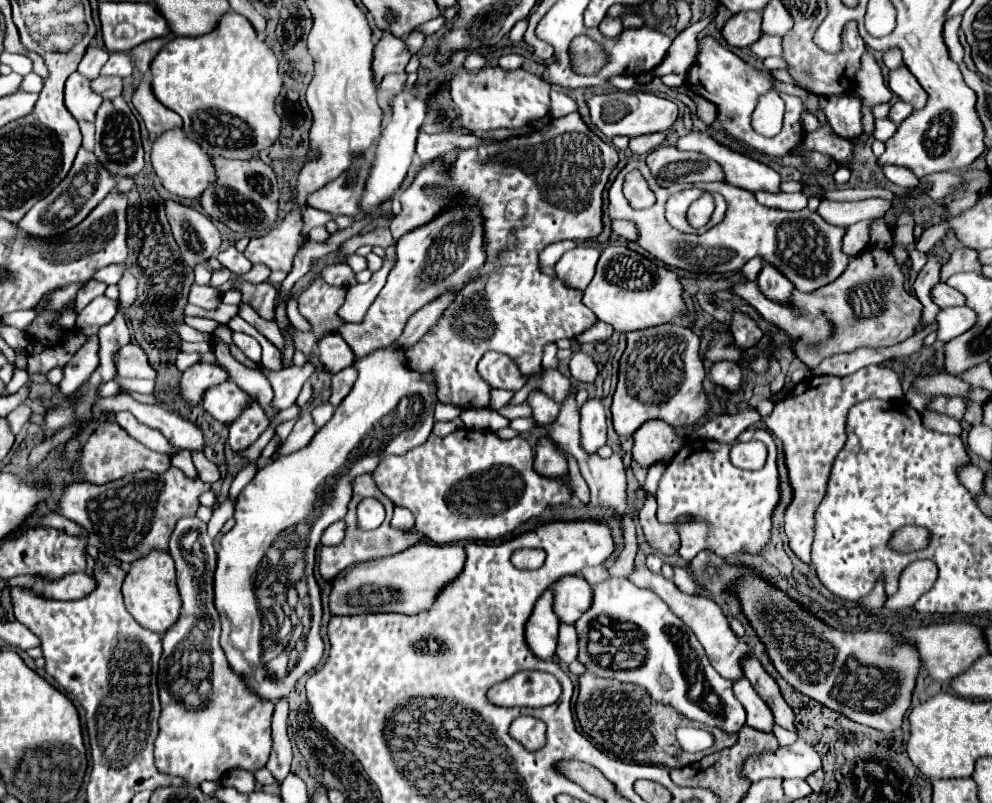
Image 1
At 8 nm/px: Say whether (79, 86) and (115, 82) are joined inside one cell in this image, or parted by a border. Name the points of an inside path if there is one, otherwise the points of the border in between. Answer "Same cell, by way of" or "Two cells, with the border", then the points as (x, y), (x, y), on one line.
Two cells, with the border (92, 80), (91, 87), (98, 94), (101, 94), (103, 96), (103, 100)

